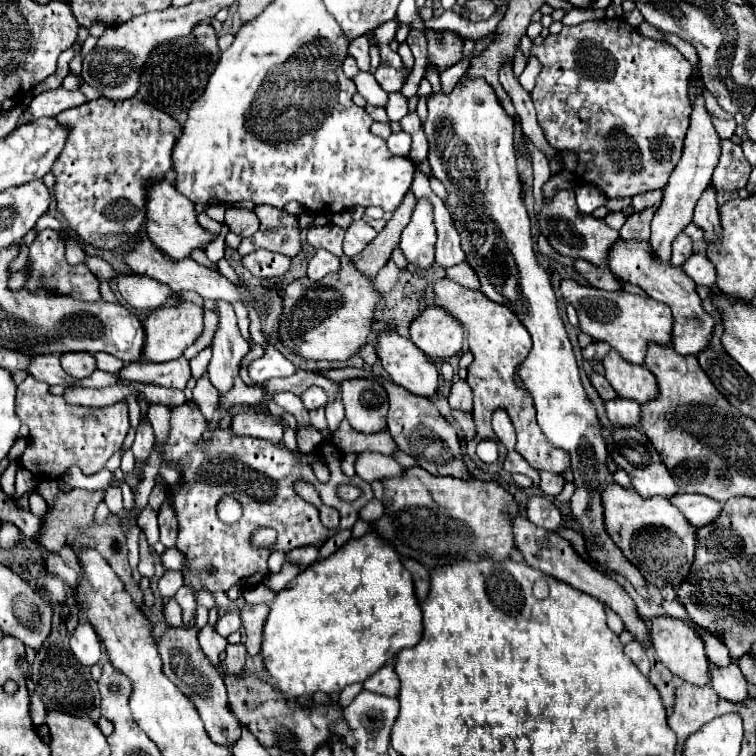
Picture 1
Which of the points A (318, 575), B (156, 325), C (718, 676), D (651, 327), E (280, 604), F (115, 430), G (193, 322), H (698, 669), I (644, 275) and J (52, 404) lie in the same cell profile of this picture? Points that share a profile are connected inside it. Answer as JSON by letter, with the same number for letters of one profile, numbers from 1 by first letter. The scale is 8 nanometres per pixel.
{"A":1,"B":2,"C":3,"D":4,"E":1,"F":5,"G":2,"H":6,"I":7,"J":5}

